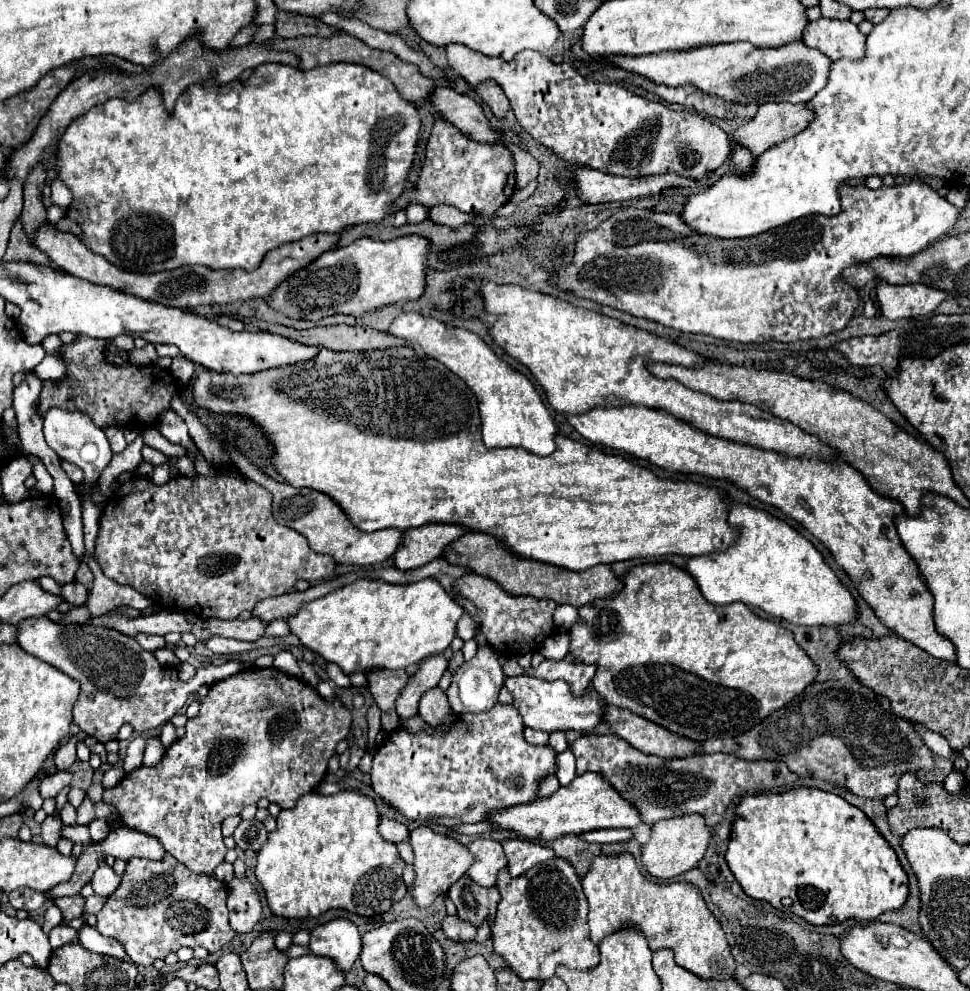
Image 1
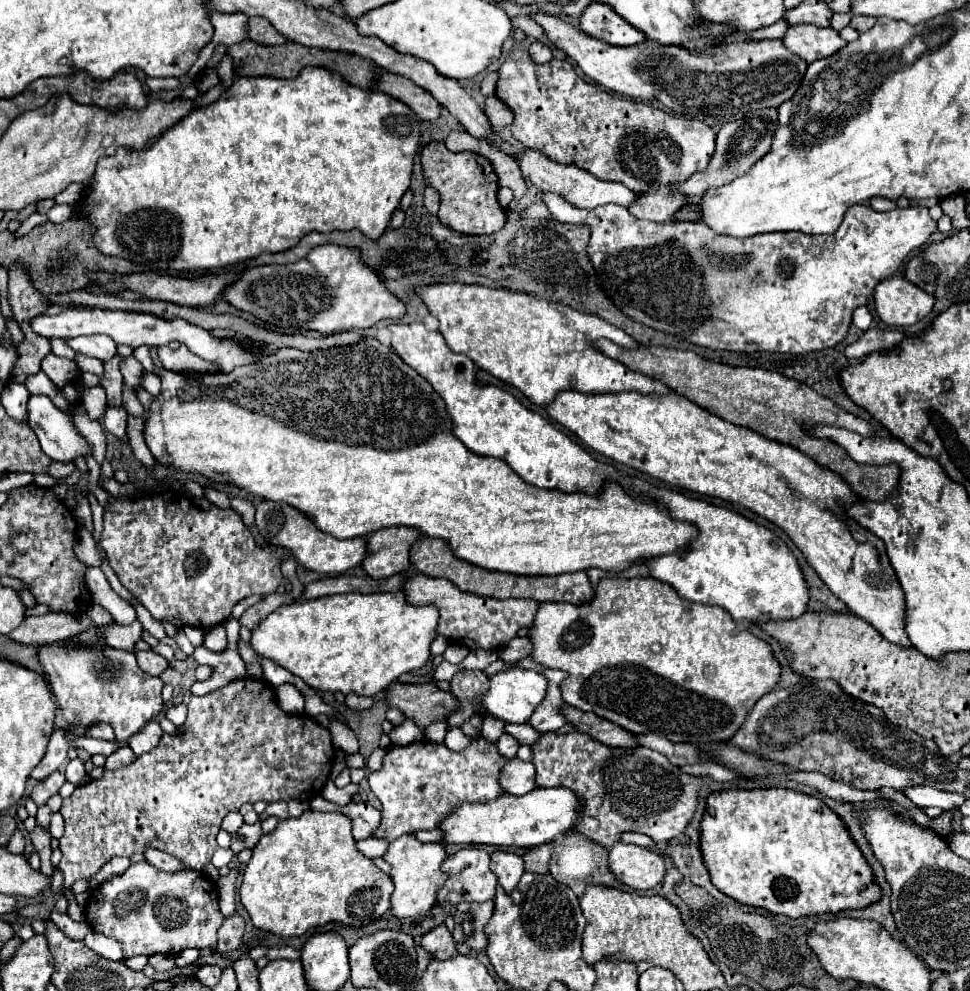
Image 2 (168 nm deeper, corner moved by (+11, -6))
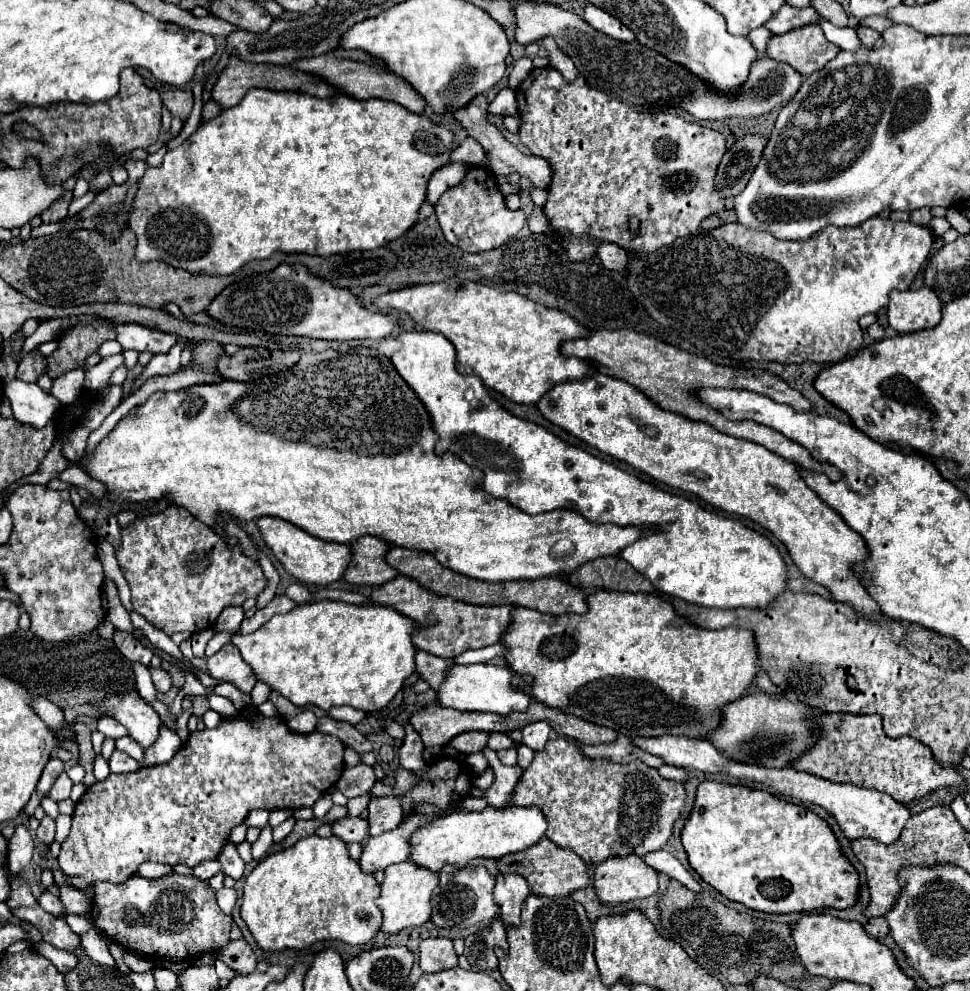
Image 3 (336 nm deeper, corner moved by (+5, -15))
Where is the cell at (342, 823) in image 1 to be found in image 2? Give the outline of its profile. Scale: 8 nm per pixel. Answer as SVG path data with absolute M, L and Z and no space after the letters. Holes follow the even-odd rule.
M306 810L298 818L282 820L274 832L260 838L252 852L254 854L242 872L240 900L256 928L278 936L302 936L308 928L326 922L362 926L390 910L390 894L394 890L390 876L380 868L374 868L374 862L356 848L350 818L340 812Z

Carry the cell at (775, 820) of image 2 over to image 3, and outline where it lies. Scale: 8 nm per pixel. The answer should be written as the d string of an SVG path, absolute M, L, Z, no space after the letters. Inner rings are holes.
M704 781L682 827L682 845L690 867L730 901L766 913L804 913L822 907L846 909L858 897L858 873L842 855L838 839L824 819L810 809L744 785Z

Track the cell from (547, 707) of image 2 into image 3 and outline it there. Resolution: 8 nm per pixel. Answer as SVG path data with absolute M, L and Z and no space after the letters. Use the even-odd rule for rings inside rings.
M538 721L538 723L530 723L522 729L522 743L526 747L530 747L532 751L542 751L546 741L548 741L548 735L550 735L550 725L546 721Z

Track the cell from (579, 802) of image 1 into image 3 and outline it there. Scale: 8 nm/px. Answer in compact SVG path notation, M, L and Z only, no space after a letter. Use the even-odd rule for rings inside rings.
M486 807L480 813L452 811L420 827L410 837L410 861L418 867L438 873L444 865L464 869L474 859L500 859L508 853L524 851L546 835L546 817L536 807Z

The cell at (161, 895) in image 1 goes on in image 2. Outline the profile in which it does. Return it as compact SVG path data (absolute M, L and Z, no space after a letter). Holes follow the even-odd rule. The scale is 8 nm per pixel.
M148 862L132 864L124 874L106 880L102 886L90 892L86 904L86 922L94 932L100 932L108 938L114 938L122 944L124 958L132 956L152 956L152 954L178 954L186 948L208 948L214 950L218 944L218 928L224 920L224 914L218 908L218 888L216 882L210 880L202 872L194 870L178 870L178 872L160 872Z

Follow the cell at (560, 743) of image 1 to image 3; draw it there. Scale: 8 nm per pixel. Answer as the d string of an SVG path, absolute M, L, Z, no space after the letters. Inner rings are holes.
M490 733L490 737L488 737L488 747L490 747L492 751L500 751L500 749L510 749L510 747L514 747L514 743L512 743L512 739L510 739L506 733Z

